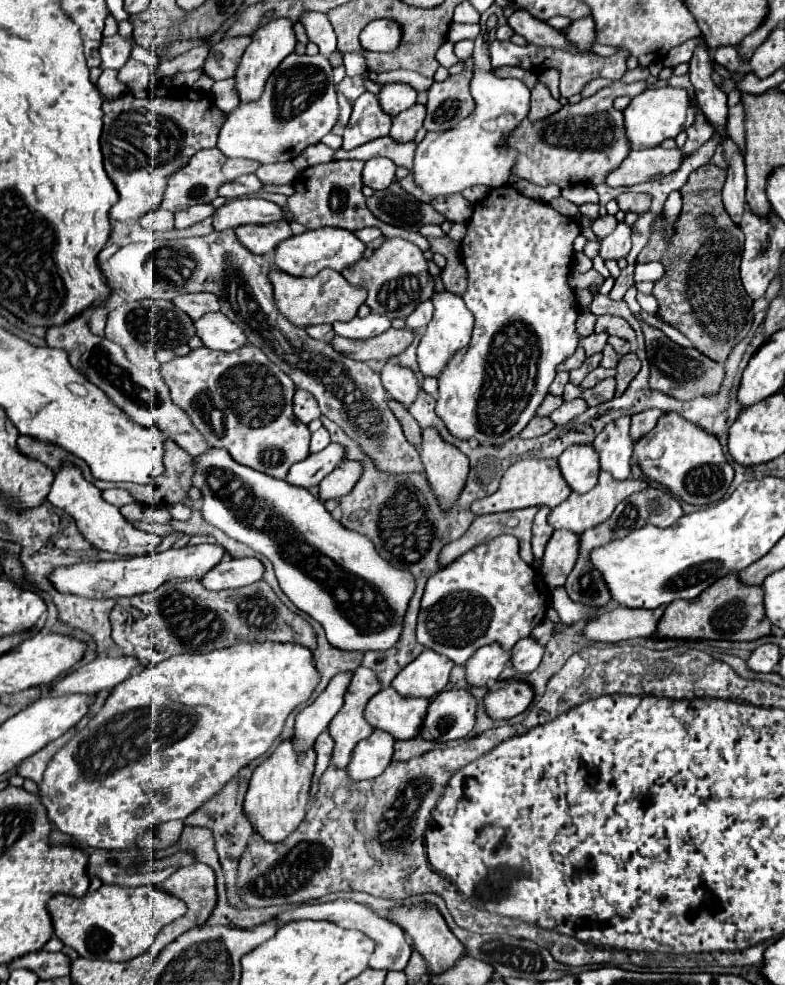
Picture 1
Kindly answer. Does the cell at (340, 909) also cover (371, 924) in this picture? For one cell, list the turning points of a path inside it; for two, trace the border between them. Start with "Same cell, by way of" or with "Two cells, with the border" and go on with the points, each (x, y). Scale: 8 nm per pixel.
Same cell, by way of (356, 914)

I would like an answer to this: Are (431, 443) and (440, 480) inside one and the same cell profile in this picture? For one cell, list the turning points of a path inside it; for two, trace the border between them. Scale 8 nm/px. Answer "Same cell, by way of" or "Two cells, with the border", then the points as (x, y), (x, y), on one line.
Same cell, by way of (435, 462)

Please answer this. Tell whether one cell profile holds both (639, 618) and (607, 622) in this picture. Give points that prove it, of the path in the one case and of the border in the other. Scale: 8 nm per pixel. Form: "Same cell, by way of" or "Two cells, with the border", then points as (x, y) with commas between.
Same cell, by way of (621, 625)

